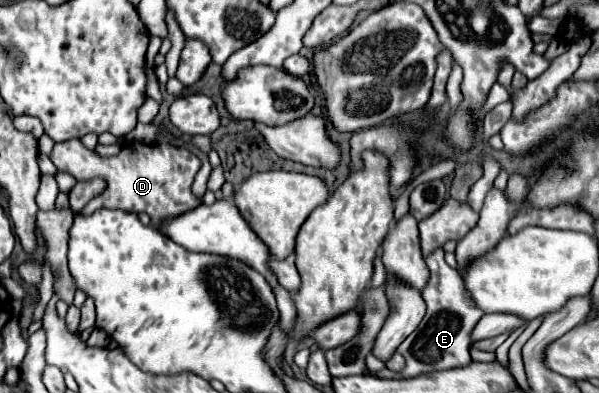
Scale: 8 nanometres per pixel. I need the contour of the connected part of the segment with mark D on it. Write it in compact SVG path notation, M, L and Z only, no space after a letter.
M69 139L63 143L55 143L49 157L57 169L71 173L77 181L95 177L103 177L107 181L107 189L99 197L91 199L79 211L81 215L91 215L93 211L103 207L131 213L147 213L151 217L151 225L157 229L157 221L161 221L161 217L185 213L185 209L193 209L201 203L201 199L193 197L191 193L191 183L195 173L201 169L201 159L189 149L165 143L129 143L129 153L127 147L123 147L119 155L101 157L97 151L87 149L81 139Z

